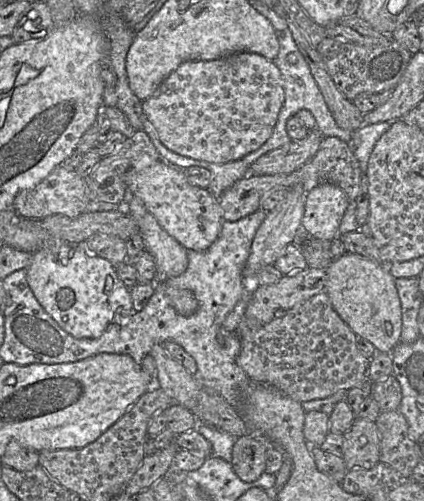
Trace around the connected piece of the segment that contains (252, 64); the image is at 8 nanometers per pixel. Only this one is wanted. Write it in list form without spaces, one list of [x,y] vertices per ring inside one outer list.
[[[238,52],[215,60],[184,61],[159,85],[154,94],[142,102],[142,109],[147,119],[155,127],[161,142],[171,151],[197,160],[212,163],[227,163],[243,158],[258,149],[271,136],[278,119],[278,114],[284,103],[284,89],[281,72],[273,61],[260,54],[252,52]]]

